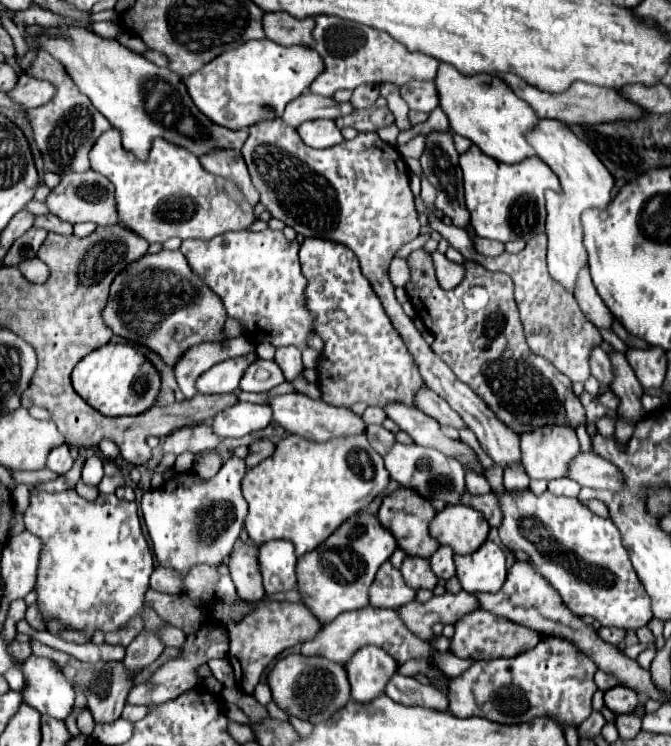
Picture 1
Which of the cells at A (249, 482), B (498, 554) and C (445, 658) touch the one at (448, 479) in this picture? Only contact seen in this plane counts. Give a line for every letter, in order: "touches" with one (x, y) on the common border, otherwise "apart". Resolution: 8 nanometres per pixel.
A: touches (385, 468)
B: apart
C: apart

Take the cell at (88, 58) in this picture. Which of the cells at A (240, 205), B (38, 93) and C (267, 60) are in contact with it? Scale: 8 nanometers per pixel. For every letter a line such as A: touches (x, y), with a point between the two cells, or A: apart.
A: touches (152, 146)
B: apart
C: touches (205, 114)

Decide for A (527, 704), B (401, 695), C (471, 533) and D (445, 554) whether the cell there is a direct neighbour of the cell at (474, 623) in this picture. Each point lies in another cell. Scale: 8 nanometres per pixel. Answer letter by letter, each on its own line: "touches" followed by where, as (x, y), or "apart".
A: touches (513, 656)
B: apart
C: apart
D: apart

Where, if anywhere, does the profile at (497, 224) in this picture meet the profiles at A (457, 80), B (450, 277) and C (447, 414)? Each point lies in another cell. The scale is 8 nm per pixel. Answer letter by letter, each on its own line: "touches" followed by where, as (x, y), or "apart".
A: touches (500, 161)
B: apart
C: apart

